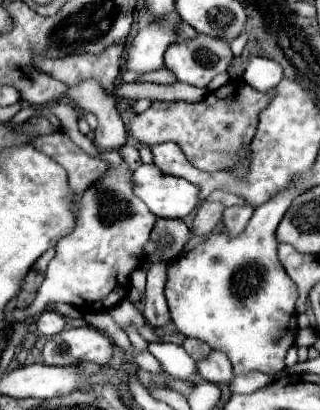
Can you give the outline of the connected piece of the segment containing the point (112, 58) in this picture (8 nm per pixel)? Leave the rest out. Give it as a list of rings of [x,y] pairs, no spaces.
[[[124,43],[110,45],[104,53],[72,55],[64,59],[36,59],[38,71],[62,81],[66,87],[74,87],[86,79],[96,79],[106,89],[114,87],[114,79],[120,71],[120,55]]]

